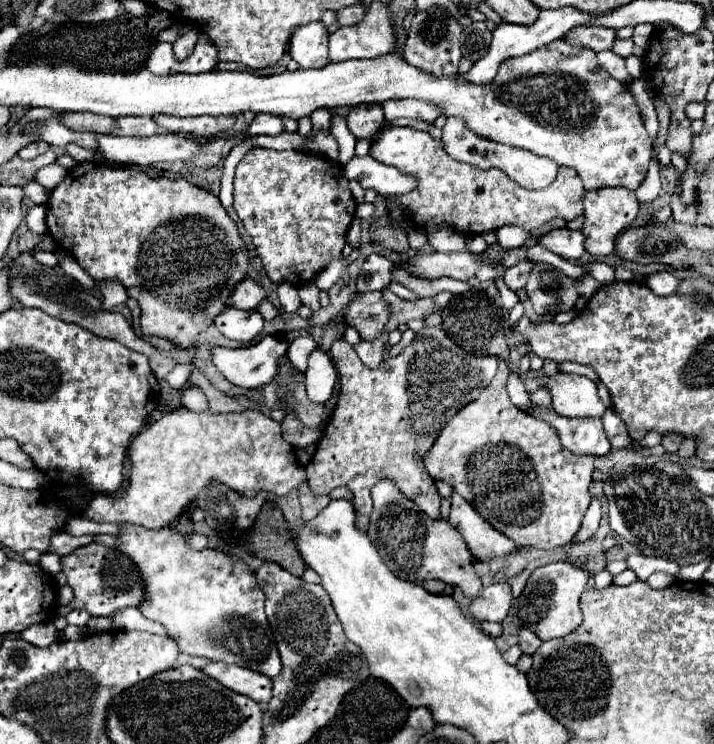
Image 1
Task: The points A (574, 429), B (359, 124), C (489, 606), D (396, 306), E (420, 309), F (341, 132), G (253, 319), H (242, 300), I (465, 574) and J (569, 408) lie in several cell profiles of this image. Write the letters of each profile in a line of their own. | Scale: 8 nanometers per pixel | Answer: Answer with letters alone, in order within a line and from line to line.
A
B
C
D E
F
G
H
I
J

